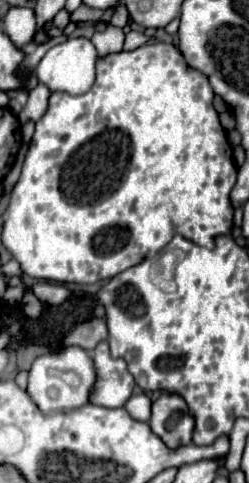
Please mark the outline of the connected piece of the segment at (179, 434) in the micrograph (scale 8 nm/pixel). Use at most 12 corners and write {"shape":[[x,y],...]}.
{"shape":[[161,394],[149,426],[167,448],[191,442],[193,418],[181,396]]}

